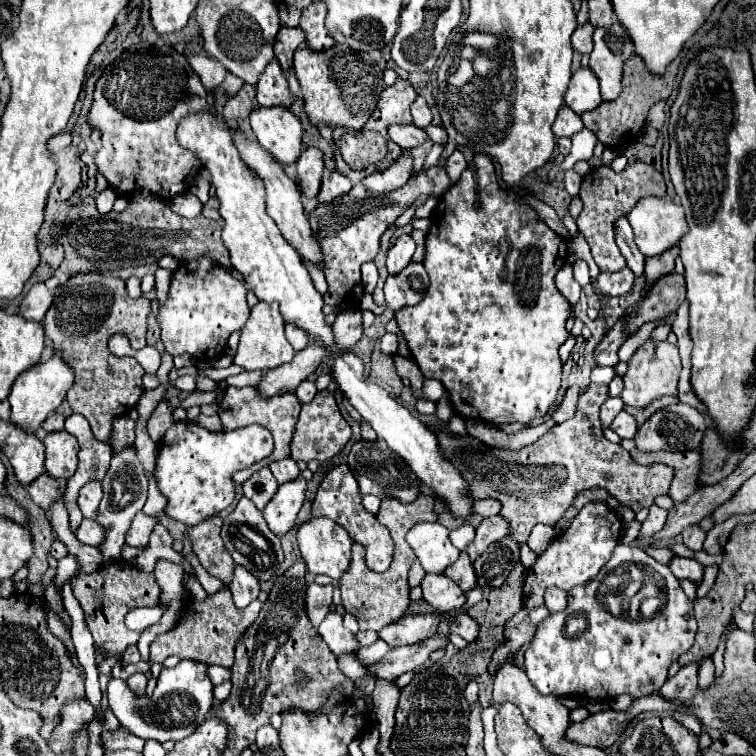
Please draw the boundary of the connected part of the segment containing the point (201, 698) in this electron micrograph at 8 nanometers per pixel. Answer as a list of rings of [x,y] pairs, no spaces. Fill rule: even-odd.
[[[181,660],[175,668],[163,668],[155,692],[151,696],[147,694],[133,694],[125,680],[111,678],[107,686],[107,698],[109,708],[119,720],[119,726],[127,732],[143,738],[143,740],[183,740],[185,736],[193,734],[195,728],[201,724],[201,718],[205,718],[205,712],[209,712],[213,704],[213,684],[205,674],[205,664],[197,664],[193,660]]]

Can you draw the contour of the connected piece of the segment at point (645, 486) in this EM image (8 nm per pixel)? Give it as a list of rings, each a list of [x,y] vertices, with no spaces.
[[[591,384],[577,402],[577,412],[573,418],[555,424],[551,432],[541,436],[537,442],[521,448],[521,450],[507,450],[507,448],[491,448],[485,446],[479,438],[473,438],[469,434],[459,436],[449,432],[445,426],[435,432],[439,448],[443,456],[461,472],[465,482],[469,484],[469,496],[471,500],[483,500],[483,498],[493,498],[501,502],[501,516],[509,522],[509,534],[517,542],[525,542],[533,530],[535,524],[549,524],[555,526],[557,520],[565,514],[565,510],[573,504],[575,496],[587,488],[605,488],[619,504],[631,508],[633,512],[639,512],[641,508],[649,508],[653,504],[653,498],[659,494],[667,494],[671,480],[673,480],[673,468],[663,466],[663,464],[653,464],[653,466],[639,466],[631,460],[629,452],[621,448],[619,444],[611,444],[601,430],[599,424],[599,408],[607,400],[607,386],[597,386]]]

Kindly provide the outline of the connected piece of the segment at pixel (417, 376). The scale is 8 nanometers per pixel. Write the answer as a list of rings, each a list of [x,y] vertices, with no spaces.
[[[397,354],[397,356],[395,356],[395,366],[397,366],[397,374],[399,374],[401,378],[409,378],[411,388],[421,390],[421,380],[423,380],[423,374],[421,374],[419,366],[417,366],[413,360],[403,358],[403,356],[399,356],[399,354]]]

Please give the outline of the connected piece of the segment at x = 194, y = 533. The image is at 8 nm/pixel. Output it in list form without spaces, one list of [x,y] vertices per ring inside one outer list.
[[[211,516],[205,524],[197,524],[183,532],[185,538],[191,540],[193,552],[197,554],[201,566],[215,578],[221,578],[225,584],[233,574],[233,558],[225,552],[223,540],[219,536],[221,516]]]

